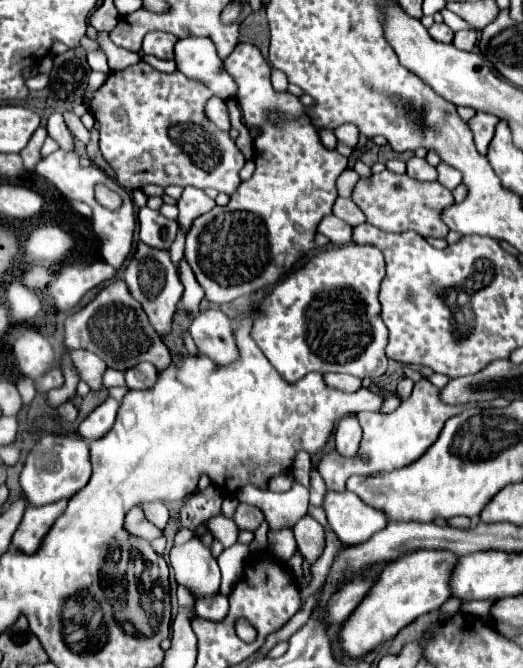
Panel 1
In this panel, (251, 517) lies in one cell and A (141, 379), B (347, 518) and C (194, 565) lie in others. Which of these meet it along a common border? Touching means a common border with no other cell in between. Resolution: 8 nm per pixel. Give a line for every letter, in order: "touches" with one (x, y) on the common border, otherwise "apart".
A: apart
B: apart
C: apart

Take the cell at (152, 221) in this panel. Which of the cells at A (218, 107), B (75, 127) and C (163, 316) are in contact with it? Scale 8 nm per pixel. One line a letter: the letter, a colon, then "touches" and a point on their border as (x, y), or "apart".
A: apart
B: apart
C: touches (152, 247)

